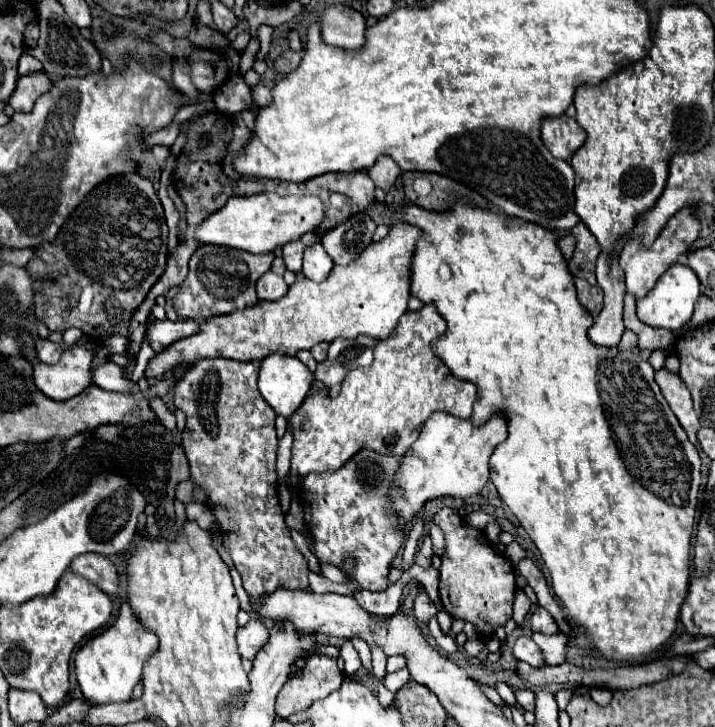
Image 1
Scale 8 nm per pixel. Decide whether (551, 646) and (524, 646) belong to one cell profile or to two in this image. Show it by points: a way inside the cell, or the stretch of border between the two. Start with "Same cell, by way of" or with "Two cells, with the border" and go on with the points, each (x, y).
Two cells, with the border (532, 637), (533, 641), (535, 641), (535, 643), (539, 646), (539, 649), (541, 649), (546, 664)

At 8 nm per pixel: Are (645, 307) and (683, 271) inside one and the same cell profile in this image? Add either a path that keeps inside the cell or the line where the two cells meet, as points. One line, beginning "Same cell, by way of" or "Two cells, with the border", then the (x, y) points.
Same cell, by way of (648, 304), (682, 289)

